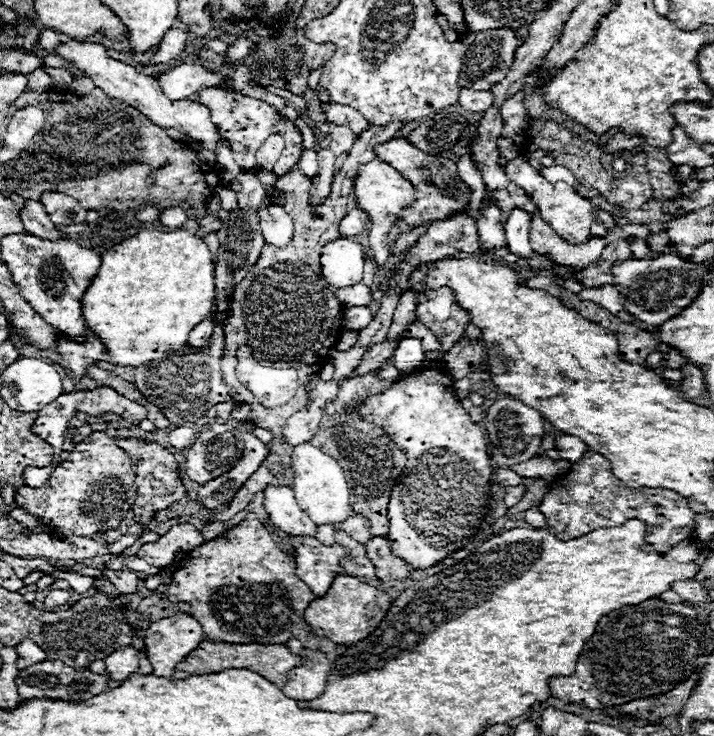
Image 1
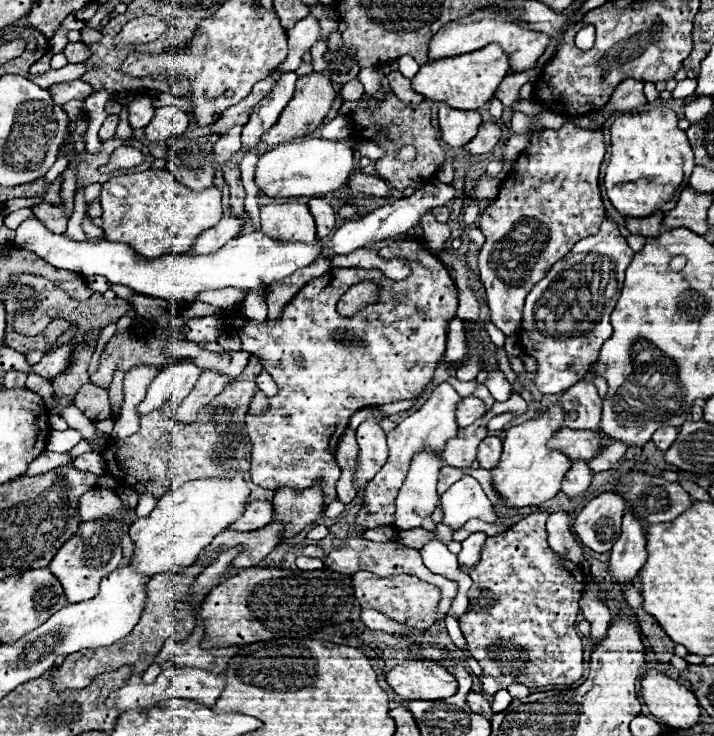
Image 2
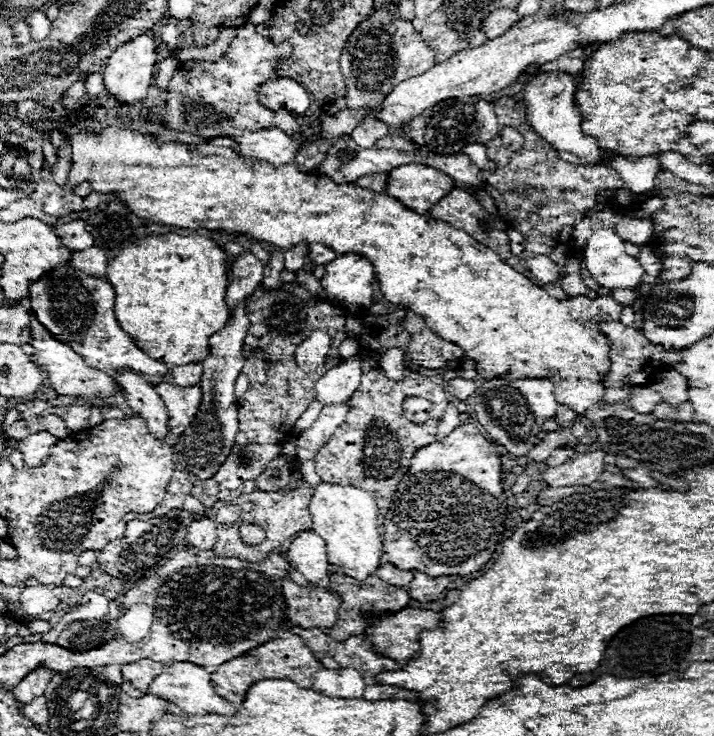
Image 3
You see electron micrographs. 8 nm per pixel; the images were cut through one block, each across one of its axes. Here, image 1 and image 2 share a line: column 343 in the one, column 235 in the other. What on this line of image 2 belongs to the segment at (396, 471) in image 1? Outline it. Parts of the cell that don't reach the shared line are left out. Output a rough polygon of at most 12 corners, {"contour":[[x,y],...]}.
{"contour":[[236,380],[200,414],[166,424],[170,404],[102,452],[118,484],[156,498],[192,478],[242,470],[256,384]]}

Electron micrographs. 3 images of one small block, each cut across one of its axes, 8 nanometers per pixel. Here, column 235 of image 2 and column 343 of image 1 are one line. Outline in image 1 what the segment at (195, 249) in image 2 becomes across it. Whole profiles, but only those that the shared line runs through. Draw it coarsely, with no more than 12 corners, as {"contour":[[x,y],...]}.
{"contour":[[352,210],[338,226],[340,236],[358,236],[364,230],[366,212]]}

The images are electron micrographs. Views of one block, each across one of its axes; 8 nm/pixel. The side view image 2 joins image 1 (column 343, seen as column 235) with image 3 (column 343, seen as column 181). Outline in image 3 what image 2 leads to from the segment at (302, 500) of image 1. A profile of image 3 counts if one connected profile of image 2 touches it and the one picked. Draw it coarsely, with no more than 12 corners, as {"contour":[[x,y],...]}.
{"contour":[[318,484],[314,532],[330,564],[366,580],[384,554],[370,492]]}

